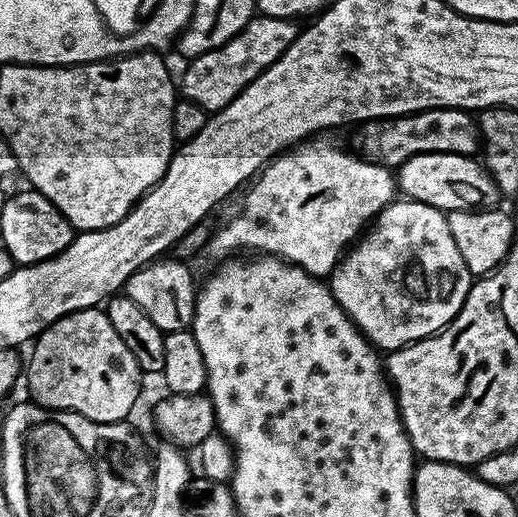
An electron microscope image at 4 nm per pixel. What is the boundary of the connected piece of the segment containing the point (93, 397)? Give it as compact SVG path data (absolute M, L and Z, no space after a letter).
M91 307L62 317L40 334L32 349L32 360L26 363L26 383L28 379L31 398L40 406L54 411L73 411L99 423L118 423L129 418L127 415L140 395L142 372L138 361L134 361L134 353L126 349L122 337L118 337L114 325L110 325L107 310Z

